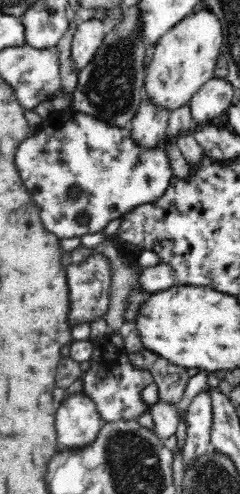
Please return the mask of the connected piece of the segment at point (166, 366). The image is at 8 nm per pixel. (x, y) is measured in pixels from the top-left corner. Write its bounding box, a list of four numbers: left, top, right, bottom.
[125,331,191,404]

